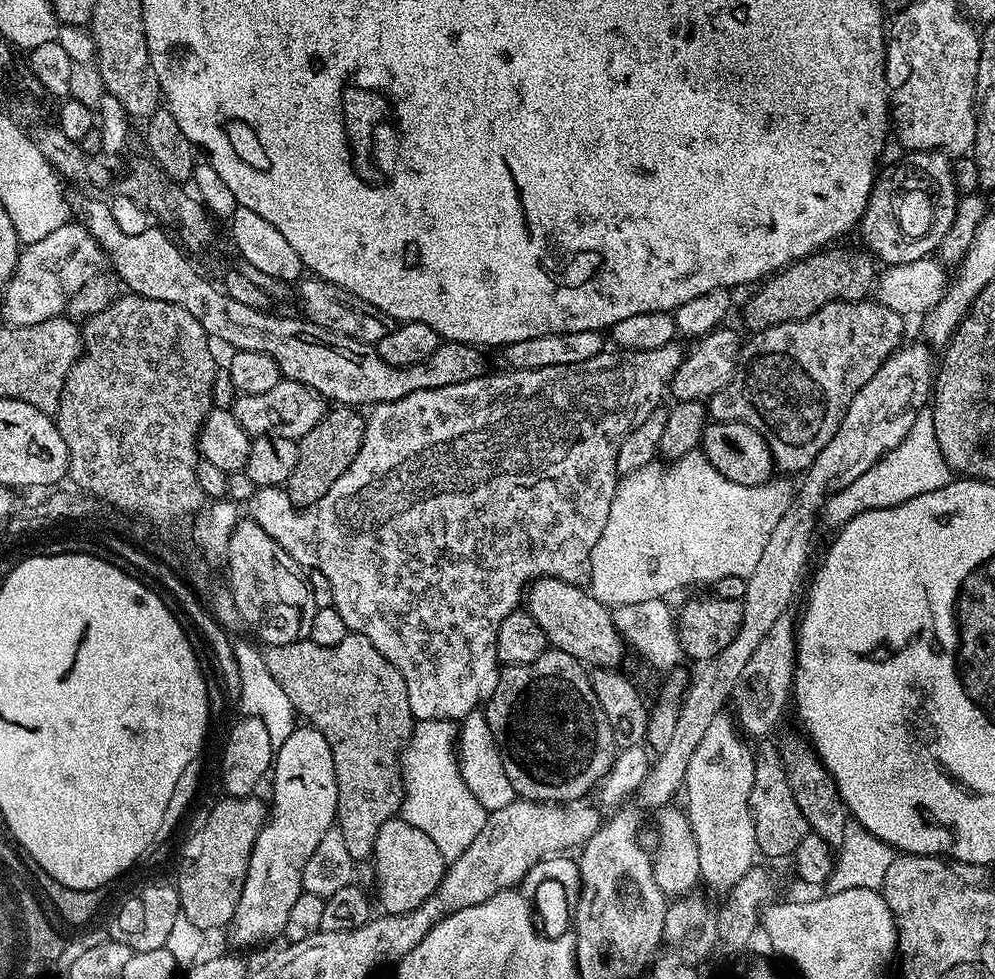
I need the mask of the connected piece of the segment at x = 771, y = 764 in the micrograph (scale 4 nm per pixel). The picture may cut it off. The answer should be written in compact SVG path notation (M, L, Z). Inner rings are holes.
M762 740L755 747L754 785L751 786L752 821L755 826L756 847L759 853L772 858L791 857L798 843L802 842L809 831L806 818L796 806L796 800L792 796L790 786L786 781L785 770L782 767L782 758L779 747L770 743L770 740Z

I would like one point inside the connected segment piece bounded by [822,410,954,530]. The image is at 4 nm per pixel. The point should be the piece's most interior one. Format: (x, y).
(915, 466)

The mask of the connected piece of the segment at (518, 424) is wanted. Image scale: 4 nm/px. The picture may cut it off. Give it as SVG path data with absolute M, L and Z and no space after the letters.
M673 342L656 350L638 350L637 348L631 350L605 350L599 356L590 358L586 362L578 362L574 366L542 366L538 370L522 370L521 368L503 370L504 372L498 373L497 376L485 374L474 378L470 382L458 382L454 386L438 386L438 390L418 390L414 394L406 394L406 398L398 398L398 402L386 402L385 404L375 405L369 411L372 413L367 413L364 425L364 441L354 458L354 462L350 462L350 466L342 474L342 478L338 478L338 482L334 482L330 486L330 490L326 490L326 494L322 494L322 498L318 498L316 504L309 504L304 507L294 506L292 499L283 487L257 488L250 501L250 507L252 507L252 512L250 512L251 519L255 520L258 526L262 526L262 530L274 542L278 542L278 546L282 546L286 550L286 554L290 554L290 558L294 558L294 562L300 565L301 569L315 570L326 574L326 578L330 581L330 590L334 590L334 607L338 610L338 614L342 614L342 622L346 622L349 632L357 632L366 638L370 638L372 645L396 667L398 674L402 674L402 678L406 682L406 694L410 698L410 710L412 711L413 721L450 720L459 722L473 712L477 705L479 705L476 703L479 702L480 695L482 695L482 700L486 689L493 683L494 677L498 672L498 661L496 659L498 626L502 626L502 618L506 618L506 614L515 612L521 607L522 601L526 596L526 589L531 585L532 581L539 580L542 576L554 576L562 582L573 584L583 589L587 589L591 585L590 554L594 550L594 546L598 546L598 538L602 538L602 530L606 526L606 518L610 518L610 502L614 502L614 494L616 493L618 483L616 463L618 462L619 447L622 445L622 440L628 434L638 426L642 426L642 422L646 422L646 418L650 418L650 414L655 408L661 407L663 400L660 399L666 396L666 391L672 382L672 375L676 373L678 366L684 361L685 355L686 348L680 345L680 342Z

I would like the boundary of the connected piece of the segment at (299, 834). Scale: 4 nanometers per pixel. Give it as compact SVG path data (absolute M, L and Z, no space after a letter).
M293 728L290 738L275 749L271 780L272 804L270 800L268 818L252 847L246 886L242 886L238 910L234 910L232 923L226 929L240 950L247 944L264 944L283 933L286 917L304 891L302 870L306 870L310 854L322 842L322 834L336 824L338 778L334 774L334 754L330 754L326 738L316 728Z

